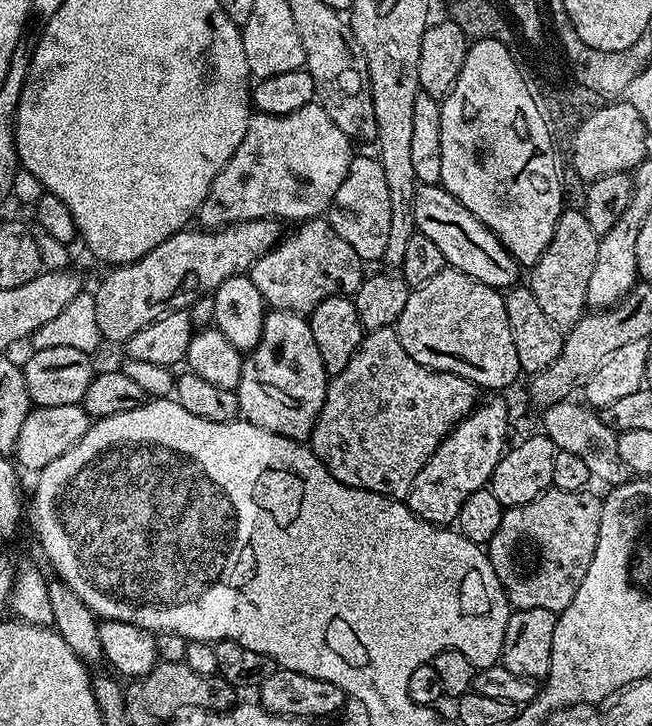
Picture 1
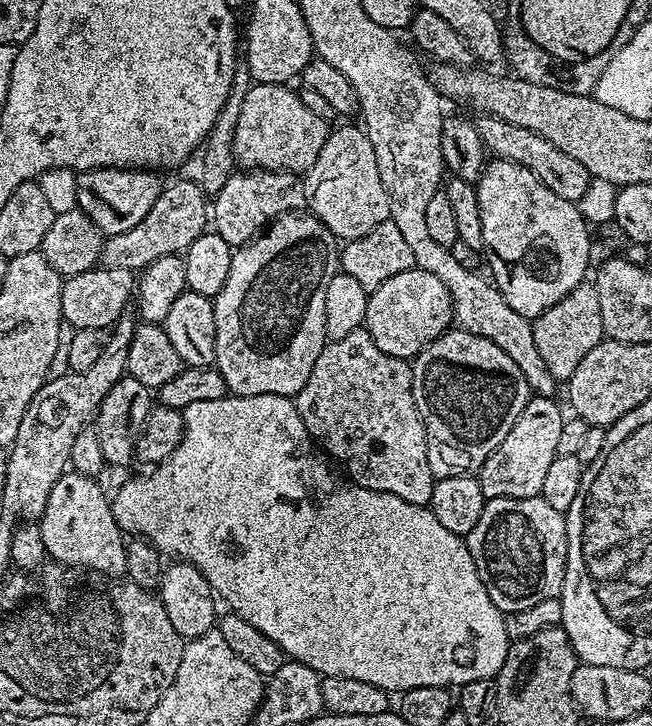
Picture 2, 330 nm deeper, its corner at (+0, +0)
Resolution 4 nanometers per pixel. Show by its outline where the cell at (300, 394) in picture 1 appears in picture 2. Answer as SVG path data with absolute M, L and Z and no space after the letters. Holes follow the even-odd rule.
M304 212L277 216L263 233L235 249L226 286L214 297L216 327L215 367L233 396L278 394L296 397L306 386L318 354L328 340L326 334L326 286L340 268L338 241L318 217Z

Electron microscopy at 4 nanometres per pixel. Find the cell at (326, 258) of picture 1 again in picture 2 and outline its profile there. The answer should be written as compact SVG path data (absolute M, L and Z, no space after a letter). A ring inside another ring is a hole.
M266 168L236 170L222 190L211 197L211 227L235 250L249 244L276 219L288 212L304 212L308 206L304 176L294 172L269 172Z

